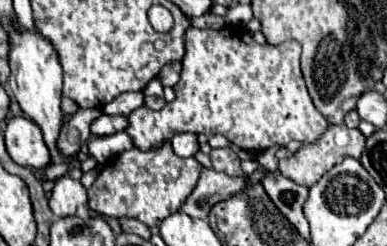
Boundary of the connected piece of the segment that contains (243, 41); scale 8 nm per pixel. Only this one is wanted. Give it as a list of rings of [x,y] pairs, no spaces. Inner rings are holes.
[[[242,26],[222,30],[186,30],[186,56],[182,60],[180,82],[174,86],[176,100],[162,110],[140,106],[130,114],[128,136],[140,150],[150,150],[180,132],[222,134],[250,154],[292,140],[314,144],[328,122],[316,110],[300,72],[300,44],[286,40],[278,46],[258,44]]]

